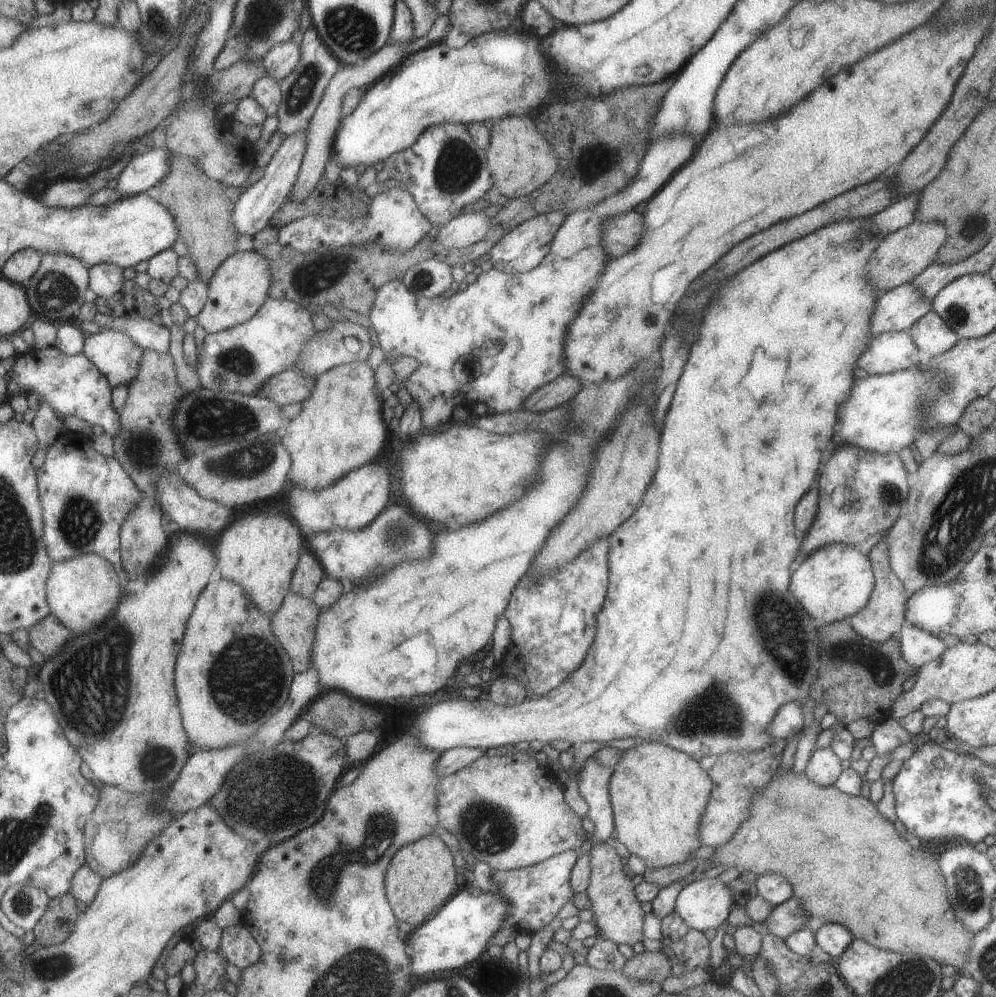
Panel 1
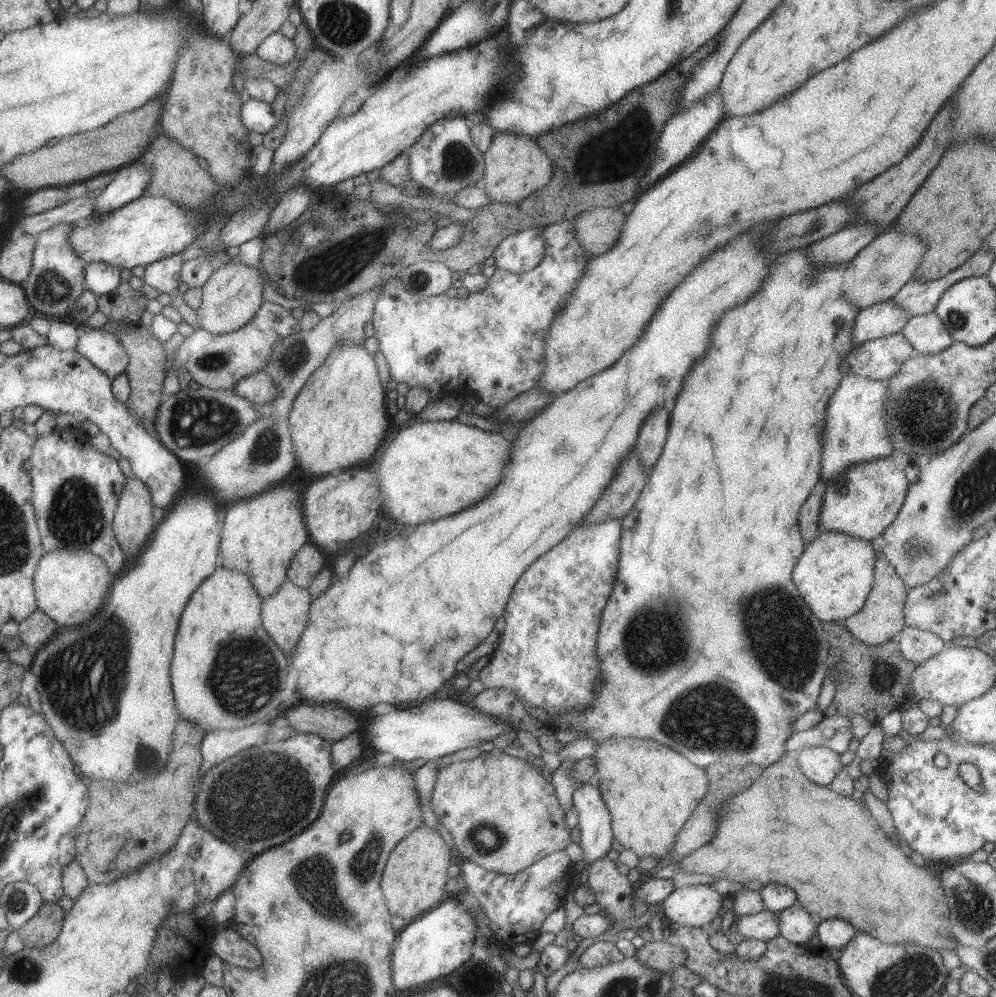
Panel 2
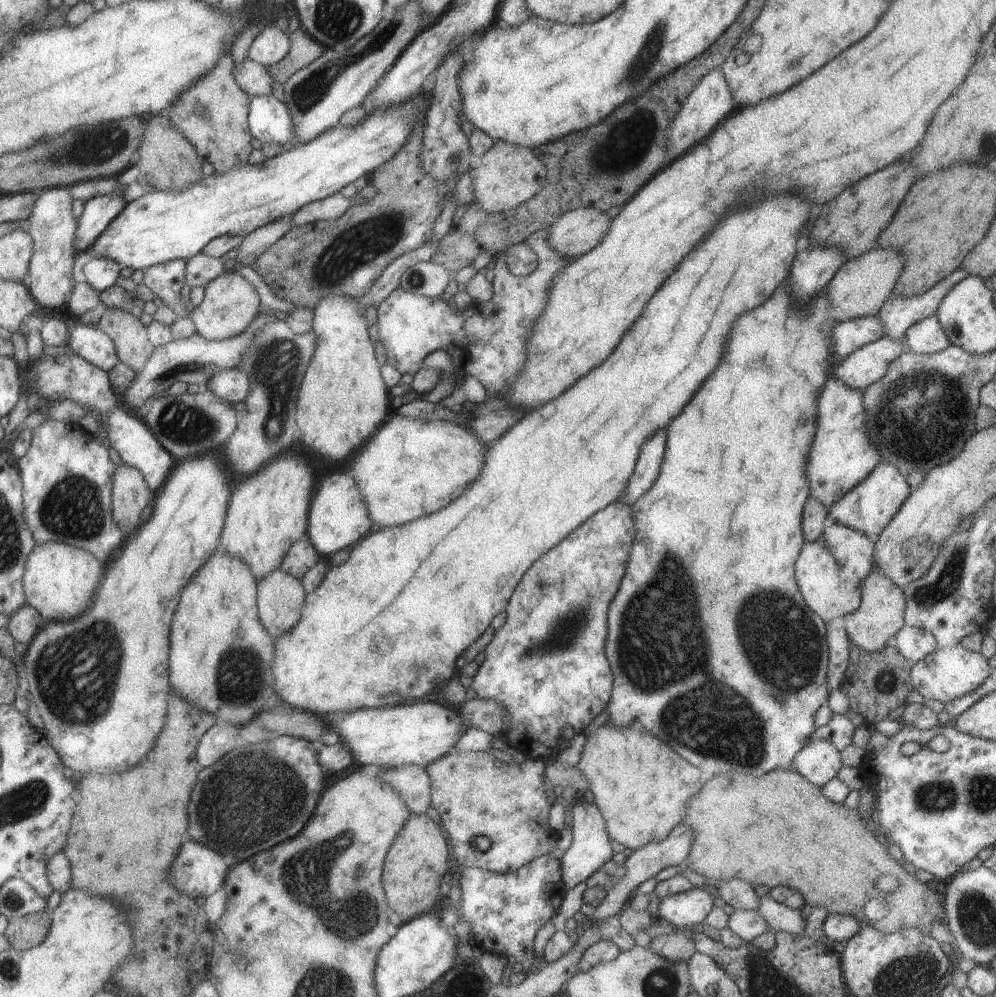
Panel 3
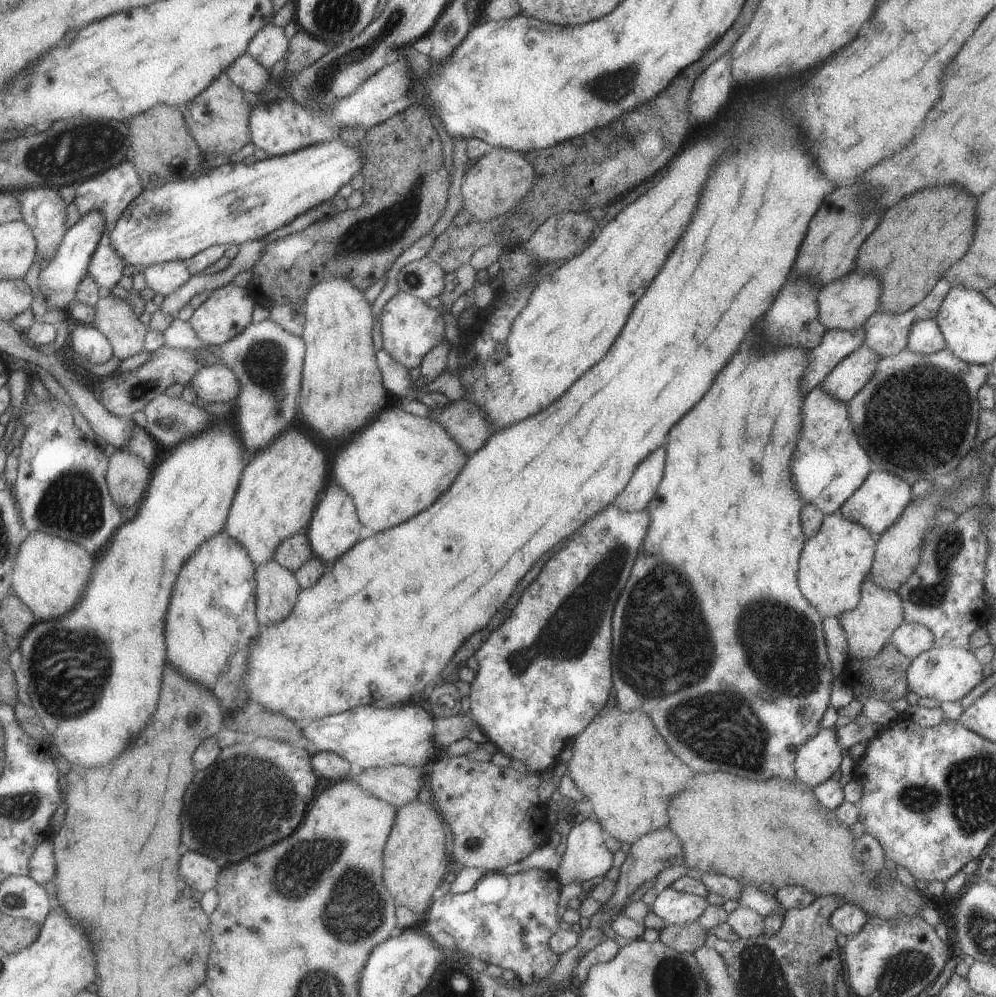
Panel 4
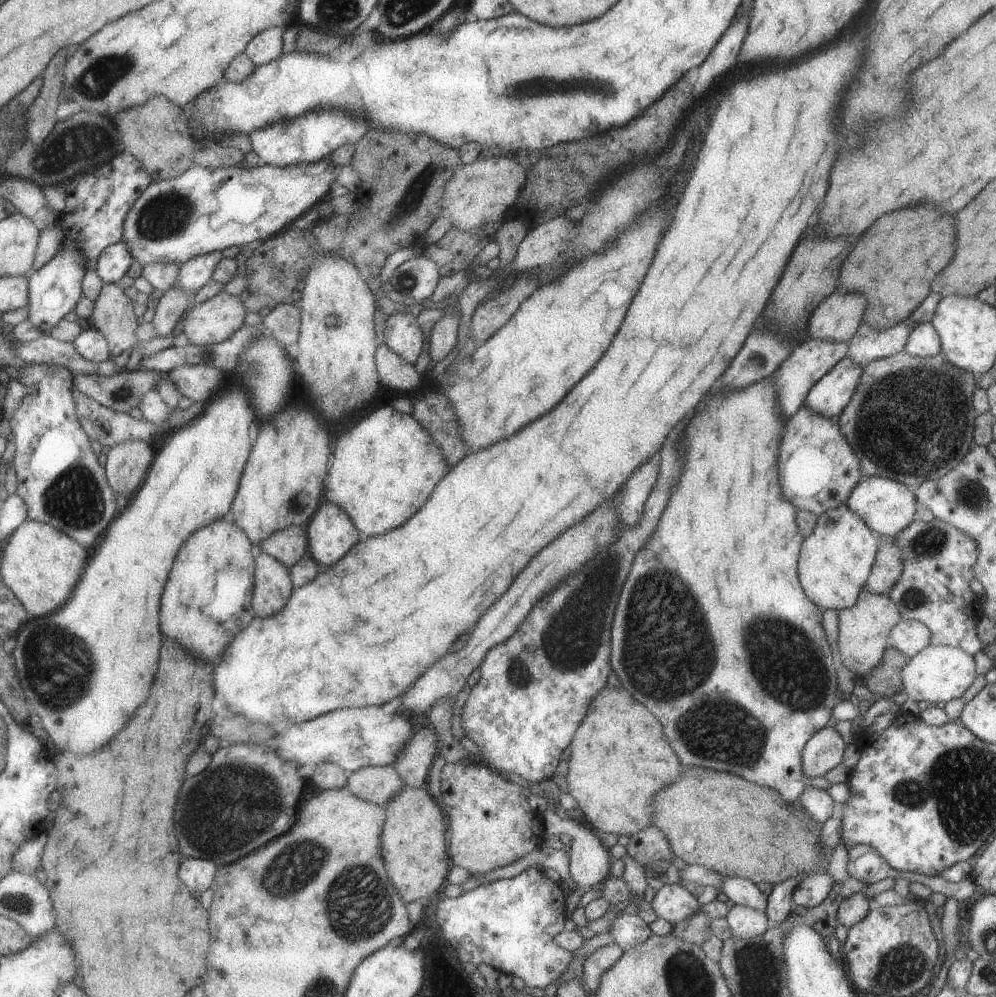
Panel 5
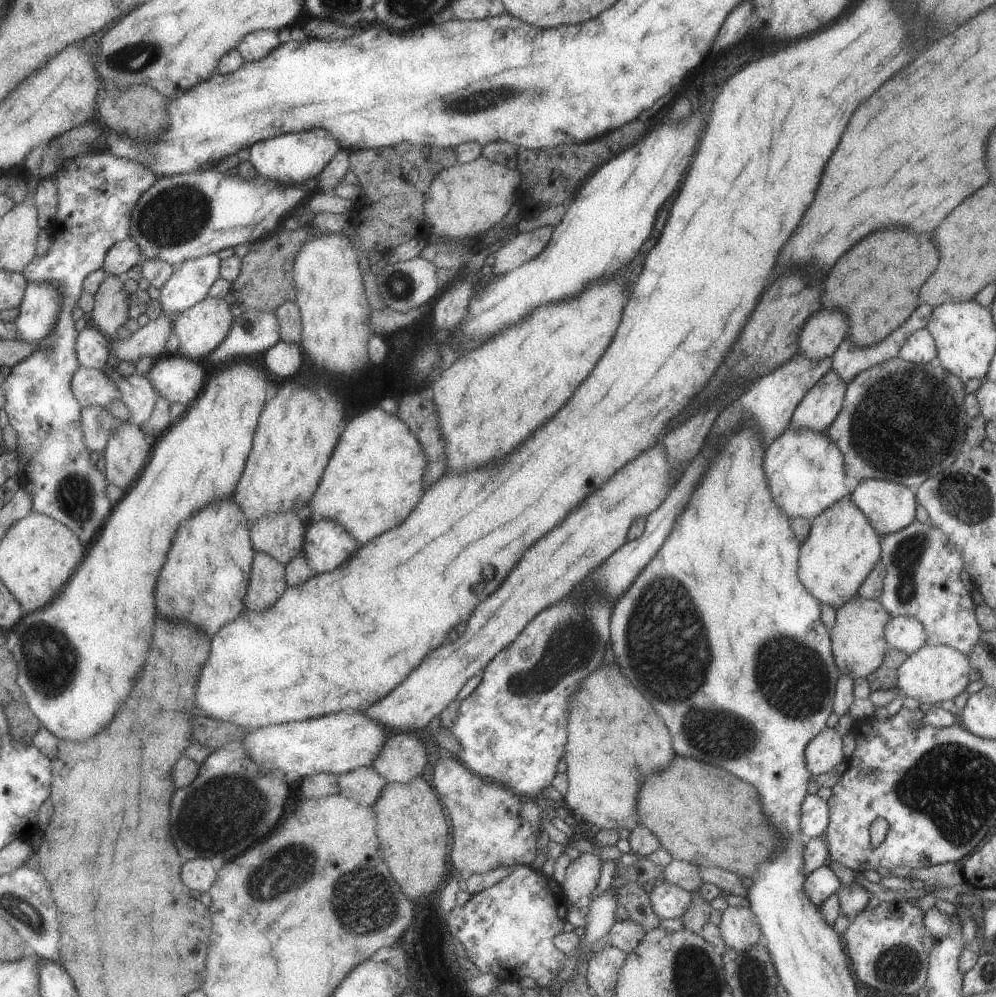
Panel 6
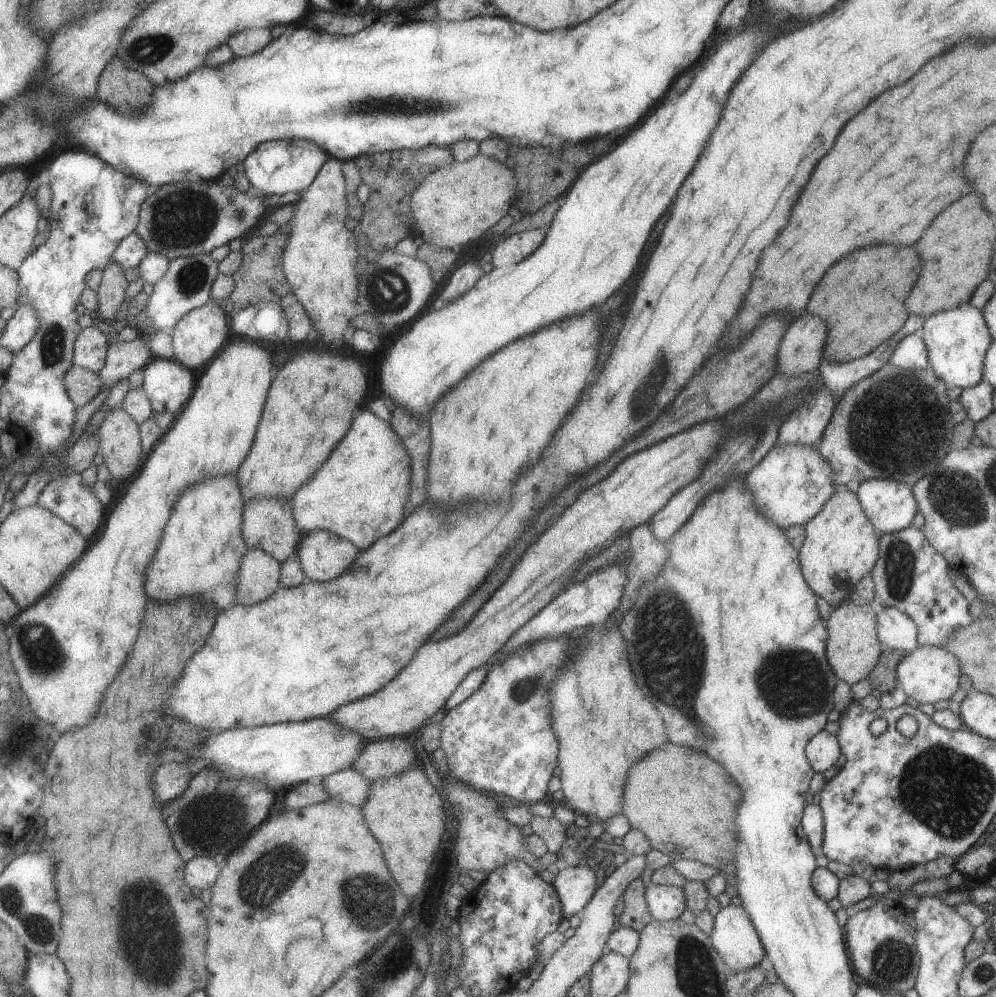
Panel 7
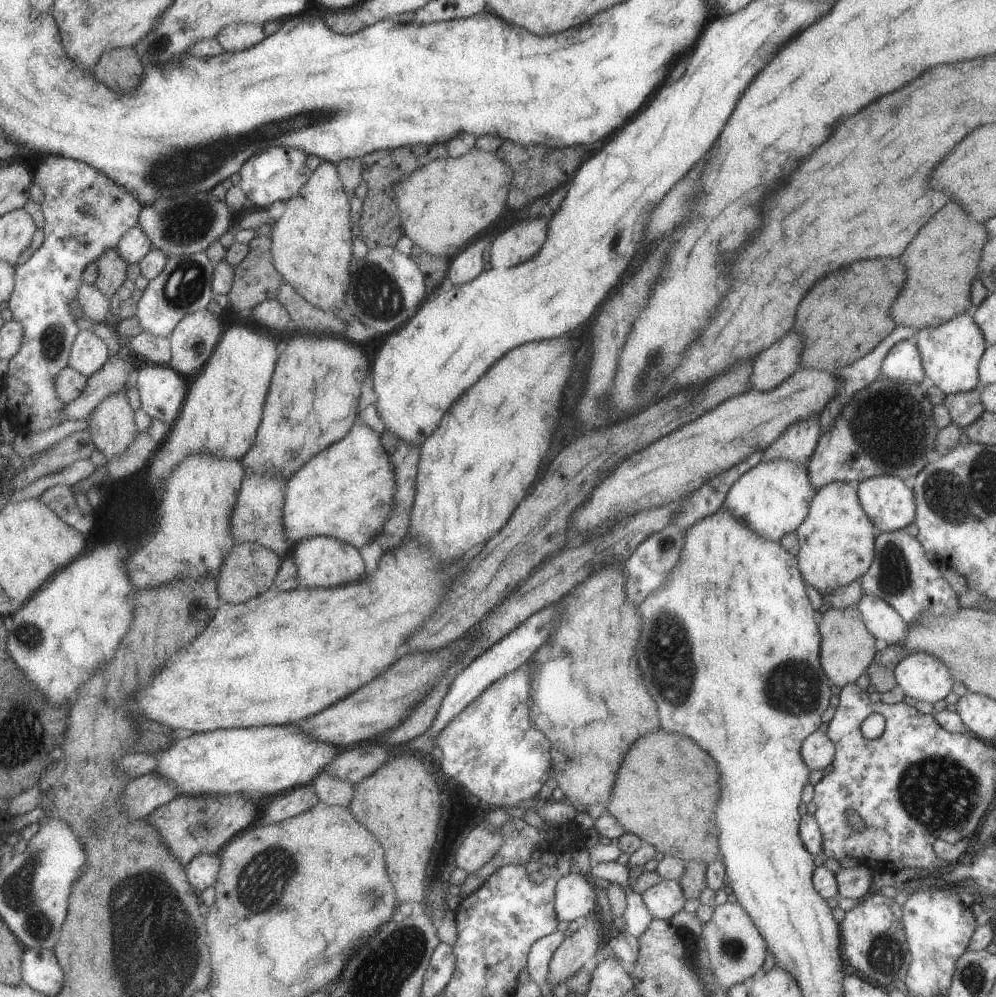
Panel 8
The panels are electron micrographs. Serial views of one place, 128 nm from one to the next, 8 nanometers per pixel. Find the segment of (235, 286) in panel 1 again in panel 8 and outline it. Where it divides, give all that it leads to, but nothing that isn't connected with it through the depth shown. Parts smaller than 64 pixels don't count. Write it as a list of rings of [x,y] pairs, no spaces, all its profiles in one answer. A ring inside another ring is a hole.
[[[207,309],[188,314],[170,334],[171,360],[168,366],[192,380],[210,359],[222,332],[219,318]]]

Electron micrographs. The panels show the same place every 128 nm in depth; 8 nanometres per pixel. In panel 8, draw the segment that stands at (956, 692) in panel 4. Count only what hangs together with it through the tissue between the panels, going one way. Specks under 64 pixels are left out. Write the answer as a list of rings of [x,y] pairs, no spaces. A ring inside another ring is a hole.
[[[925,653],[904,658],[896,666],[895,678],[905,695],[933,705],[953,692],[955,683],[949,669],[937,657]]]

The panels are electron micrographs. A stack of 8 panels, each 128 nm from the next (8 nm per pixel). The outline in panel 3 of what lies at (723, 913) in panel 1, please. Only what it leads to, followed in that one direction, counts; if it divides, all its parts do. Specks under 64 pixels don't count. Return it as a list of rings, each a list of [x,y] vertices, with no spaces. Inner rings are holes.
[[[694,887],[661,898],[658,910],[661,921],[688,928],[704,922],[714,907],[714,896],[702,887]]]

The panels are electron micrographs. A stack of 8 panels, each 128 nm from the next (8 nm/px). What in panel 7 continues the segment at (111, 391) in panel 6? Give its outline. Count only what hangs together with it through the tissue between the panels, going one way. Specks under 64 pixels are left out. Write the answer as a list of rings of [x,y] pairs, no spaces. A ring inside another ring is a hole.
[[[72,365],[64,377],[66,392],[77,407],[84,406],[102,390],[100,376],[92,370]]]

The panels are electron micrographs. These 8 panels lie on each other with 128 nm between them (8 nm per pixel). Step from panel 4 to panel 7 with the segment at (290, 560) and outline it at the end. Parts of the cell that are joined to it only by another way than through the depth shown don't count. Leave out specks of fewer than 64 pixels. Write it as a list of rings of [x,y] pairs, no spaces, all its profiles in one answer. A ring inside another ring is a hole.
[[[254,498],[245,504],[242,534],[249,548],[266,551],[280,563],[296,554],[302,538],[292,514],[291,502],[278,498]]]

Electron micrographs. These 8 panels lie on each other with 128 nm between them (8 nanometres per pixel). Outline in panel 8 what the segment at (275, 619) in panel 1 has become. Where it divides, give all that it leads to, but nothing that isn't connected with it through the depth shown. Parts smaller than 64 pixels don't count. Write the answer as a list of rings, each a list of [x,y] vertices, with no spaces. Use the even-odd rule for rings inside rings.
[[[236,543],[222,562],[217,575],[217,594],[223,603],[246,603],[253,597],[272,590],[282,558],[271,549],[257,543]]]

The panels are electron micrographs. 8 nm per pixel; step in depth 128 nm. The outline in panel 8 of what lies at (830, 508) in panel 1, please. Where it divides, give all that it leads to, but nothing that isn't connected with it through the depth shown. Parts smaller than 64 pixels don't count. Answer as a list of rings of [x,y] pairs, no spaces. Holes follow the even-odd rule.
[[[881,475],[860,481],[855,487],[864,512],[880,531],[898,531],[914,522],[914,492],[903,479]]]

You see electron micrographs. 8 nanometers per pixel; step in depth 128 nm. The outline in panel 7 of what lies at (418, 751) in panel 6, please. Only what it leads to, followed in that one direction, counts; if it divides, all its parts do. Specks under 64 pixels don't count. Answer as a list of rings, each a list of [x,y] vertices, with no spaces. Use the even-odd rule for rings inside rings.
[[[394,736],[367,742],[353,768],[368,780],[375,781],[402,774],[414,766],[414,758],[416,752],[407,736]]]

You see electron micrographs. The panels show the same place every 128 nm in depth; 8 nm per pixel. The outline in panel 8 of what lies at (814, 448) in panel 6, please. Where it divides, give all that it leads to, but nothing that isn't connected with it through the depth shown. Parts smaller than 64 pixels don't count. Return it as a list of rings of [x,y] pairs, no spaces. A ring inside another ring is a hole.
[[[768,460],[758,463],[732,484],[723,506],[728,508],[730,514],[744,520],[750,530],[779,542],[785,534],[795,532],[806,520],[816,491],[810,484],[808,462],[800,464],[792,460]]]

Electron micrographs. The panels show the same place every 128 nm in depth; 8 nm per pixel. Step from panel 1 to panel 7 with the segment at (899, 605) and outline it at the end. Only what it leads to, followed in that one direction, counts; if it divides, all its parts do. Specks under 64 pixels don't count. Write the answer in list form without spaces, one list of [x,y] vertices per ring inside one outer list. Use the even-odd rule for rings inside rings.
[[[848,600],[832,611],[830,618],[825,622],[828,630],[827,658],[830,668],[839,680],[852,686],[867,678],[870,671],[876,668],[884,647],[878,638],[877,626],[878,620],[873,604],[858,605]]]

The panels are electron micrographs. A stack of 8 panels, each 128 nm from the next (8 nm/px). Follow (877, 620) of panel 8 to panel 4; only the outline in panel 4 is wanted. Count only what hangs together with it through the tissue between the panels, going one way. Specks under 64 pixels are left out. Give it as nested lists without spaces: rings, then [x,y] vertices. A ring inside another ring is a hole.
[[[904,623],[892,634],[890,644],[909,659],[920,656],[935,646],[933,632],[920,623]]]

